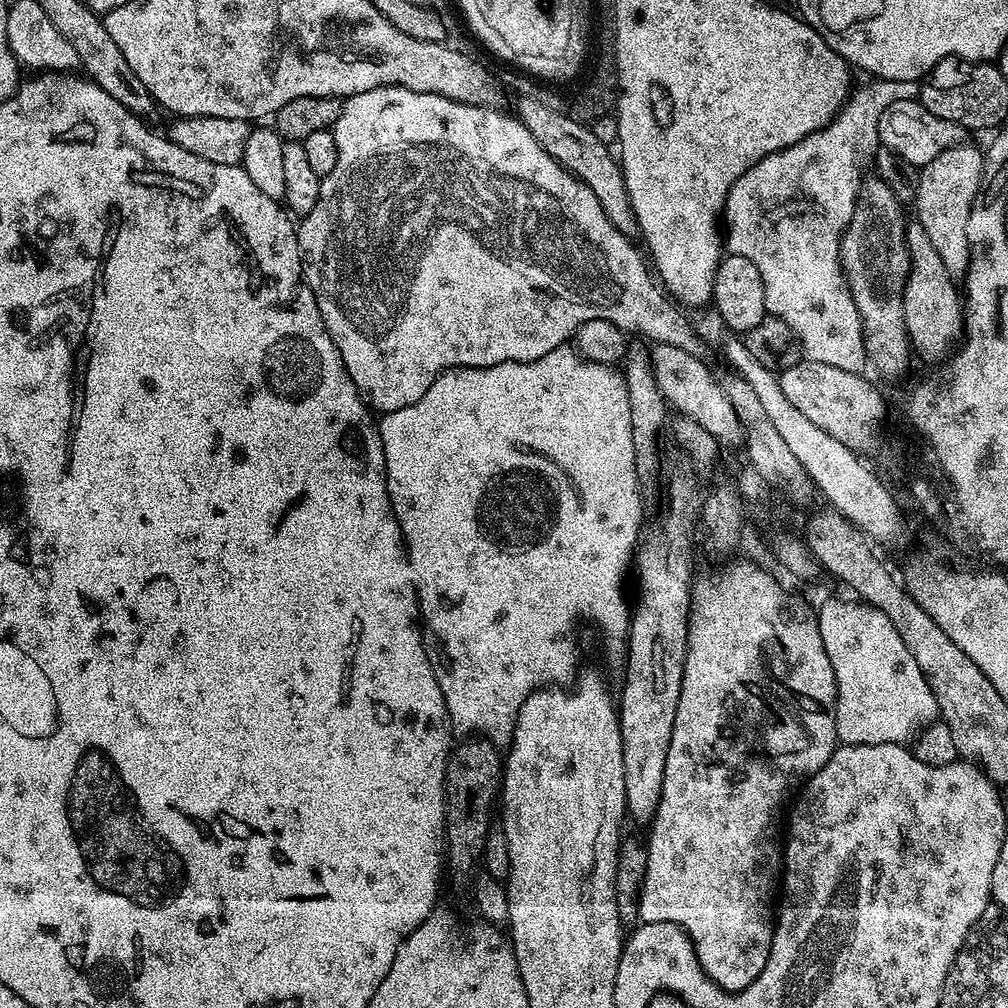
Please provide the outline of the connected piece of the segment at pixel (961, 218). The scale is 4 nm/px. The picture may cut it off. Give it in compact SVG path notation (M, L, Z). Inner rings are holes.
M971 142L954 146L950 150L942 150L934 162L919 169L920 181L914 207L915 219L926 230L934 250L938 250L946 270L954 278L963 277L968 270L968 239L966 238L966 222L970 222L970 210L974 206L976 196L980 192L980 183L984 177L984 152L976 149Z

